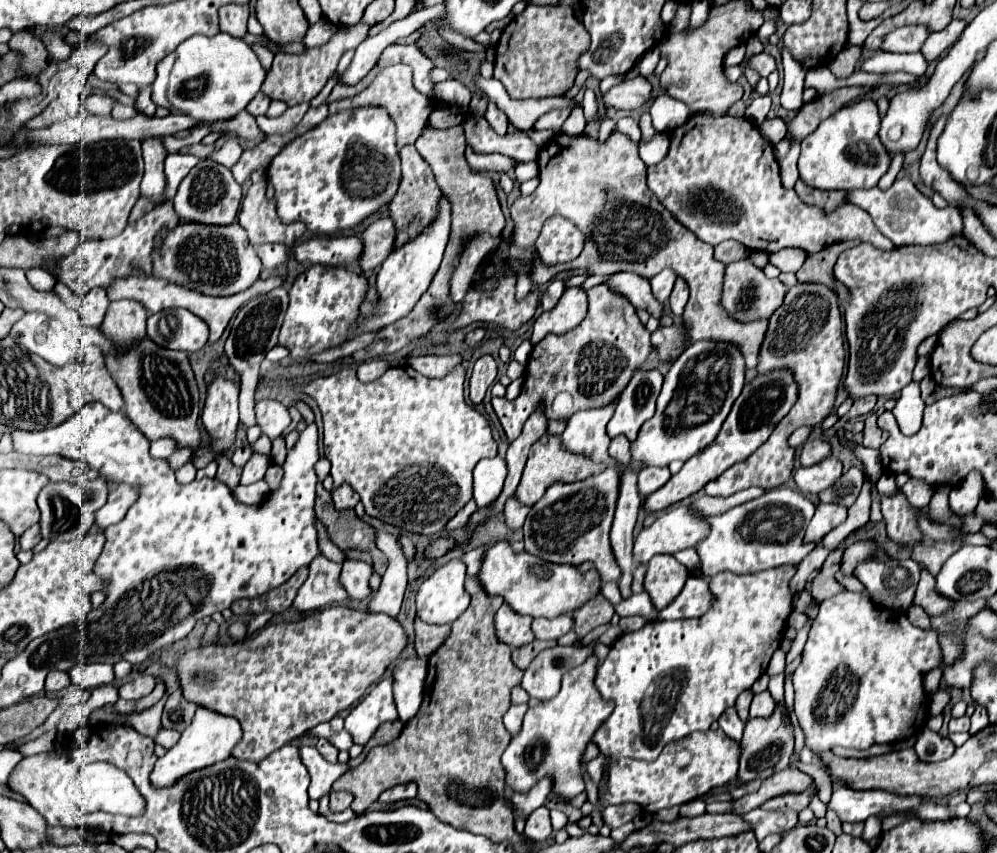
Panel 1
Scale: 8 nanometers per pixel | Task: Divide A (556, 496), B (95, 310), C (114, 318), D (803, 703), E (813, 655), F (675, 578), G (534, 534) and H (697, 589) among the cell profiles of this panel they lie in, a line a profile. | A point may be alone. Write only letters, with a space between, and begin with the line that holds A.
A G
B
C
D E
F
H

